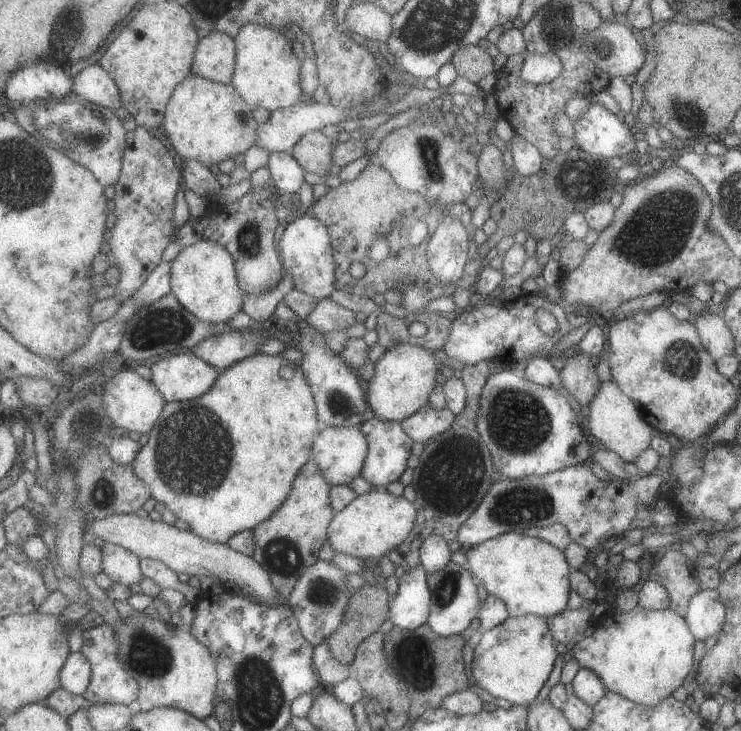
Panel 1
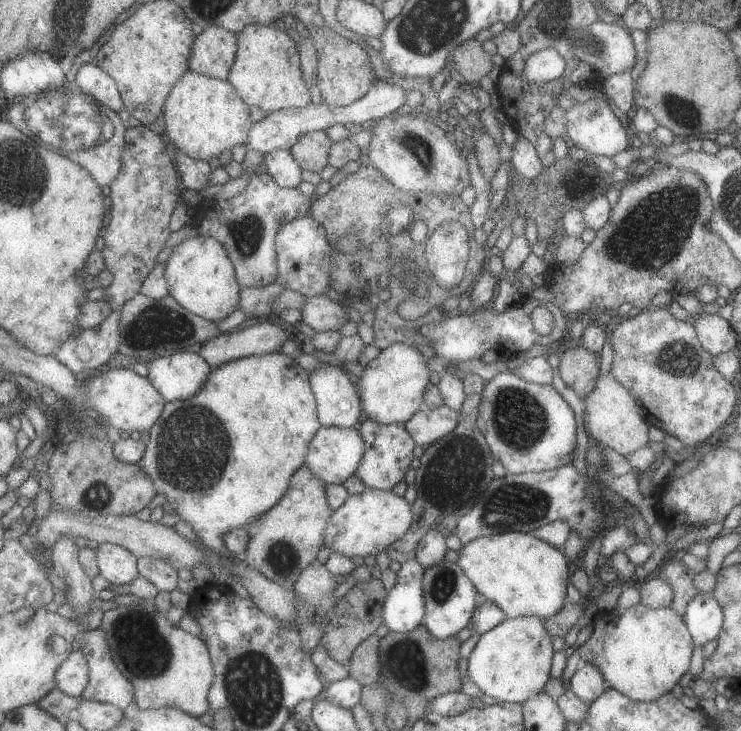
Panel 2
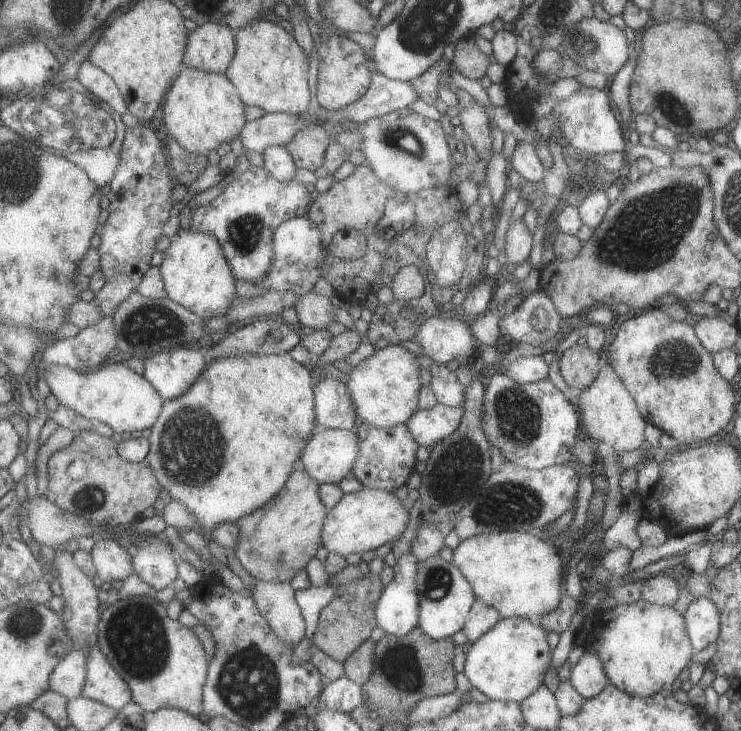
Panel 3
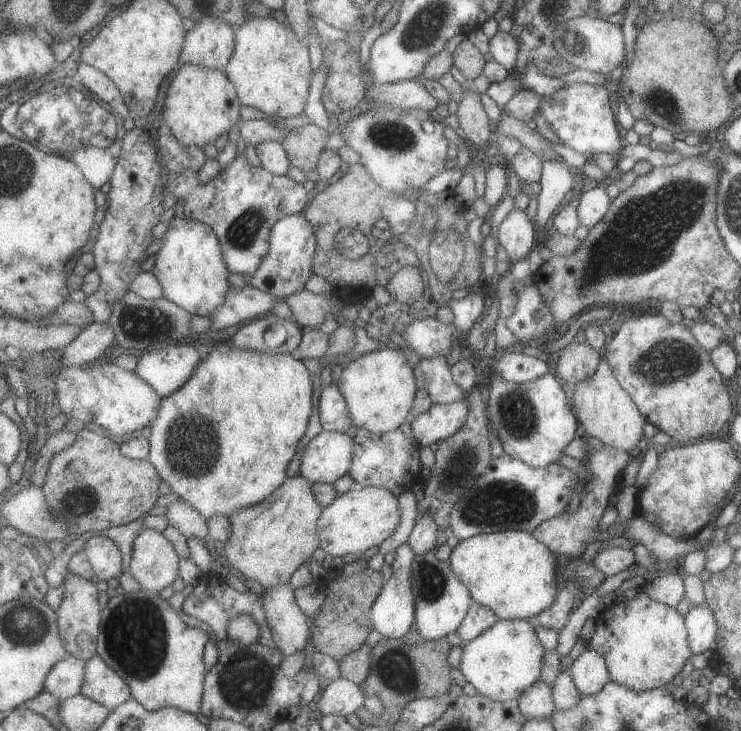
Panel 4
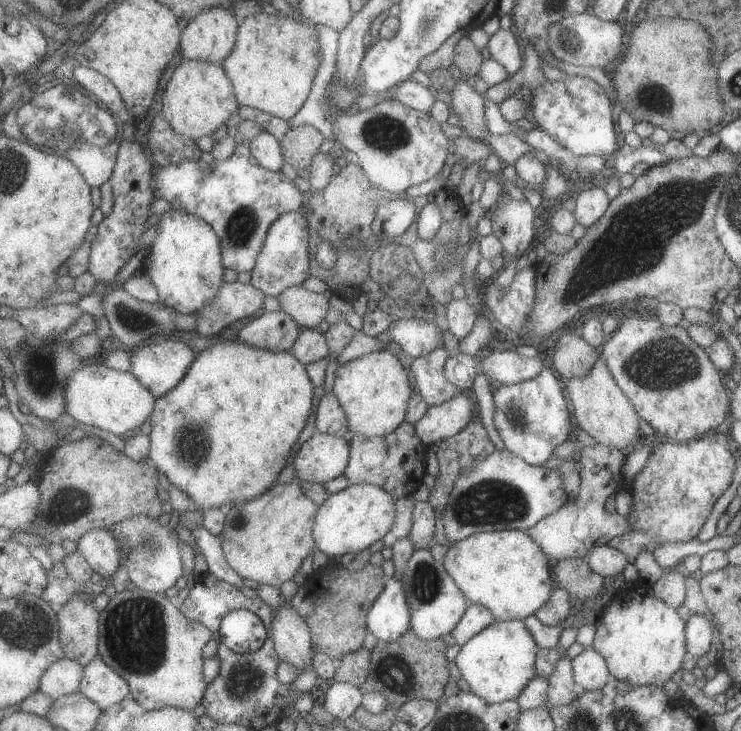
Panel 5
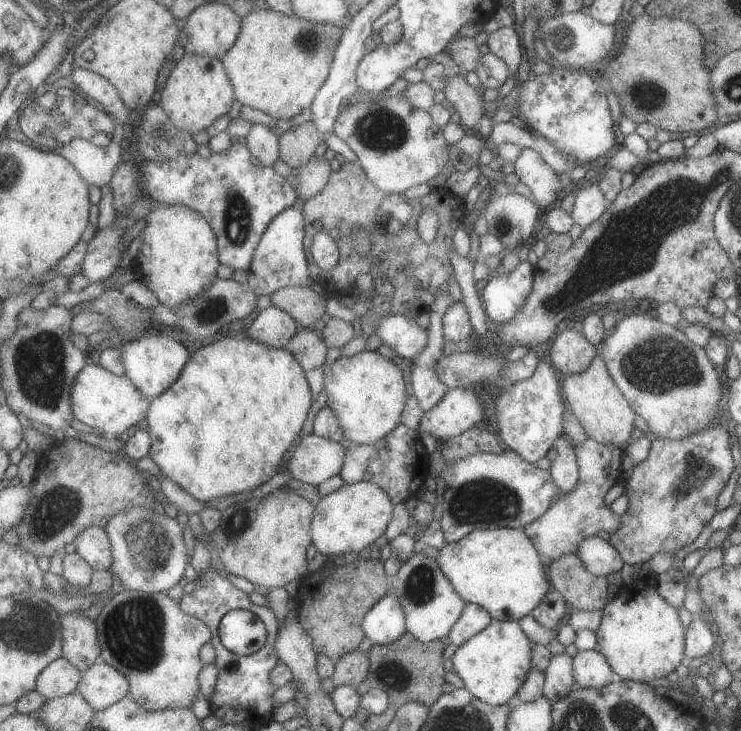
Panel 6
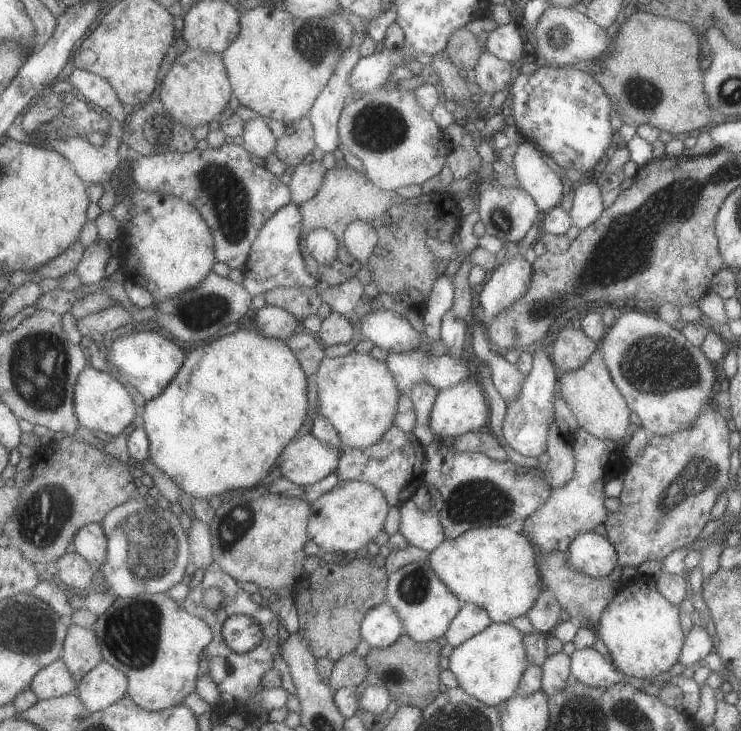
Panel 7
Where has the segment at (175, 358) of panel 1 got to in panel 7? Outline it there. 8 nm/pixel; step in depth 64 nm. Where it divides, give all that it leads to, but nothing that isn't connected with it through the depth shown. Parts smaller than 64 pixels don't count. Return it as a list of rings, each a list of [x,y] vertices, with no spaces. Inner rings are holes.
[[[135,326],[131,336],[117,337],[110,345],[107,352],[111,363],[121,374],[121,378],[135,387],[146,401],[161,396],[186,363],[187,357],[181,345],[171,338],[165,338],[160,330],[143,330]]]

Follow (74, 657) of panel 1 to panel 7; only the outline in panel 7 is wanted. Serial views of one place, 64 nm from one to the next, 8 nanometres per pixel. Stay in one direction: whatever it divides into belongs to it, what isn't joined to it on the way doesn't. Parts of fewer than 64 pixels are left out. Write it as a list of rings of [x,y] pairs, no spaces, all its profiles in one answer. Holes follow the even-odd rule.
[[[57,659],[46,666],[35,676],[32,688],[40,699],[62,697],[63,695],[77,693],[78,682],[69,670],[67,663]]]

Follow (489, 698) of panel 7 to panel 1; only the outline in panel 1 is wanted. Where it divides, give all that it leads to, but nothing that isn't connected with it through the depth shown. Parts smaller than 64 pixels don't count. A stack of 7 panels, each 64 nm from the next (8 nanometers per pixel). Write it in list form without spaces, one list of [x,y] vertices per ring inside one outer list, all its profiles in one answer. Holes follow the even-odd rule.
[[[532,614],[507,617],[501,624],[482,632],[473,652],[472,674],[476,684],[493,697],[527,706],[539,694],[557,655],[546,619]]]

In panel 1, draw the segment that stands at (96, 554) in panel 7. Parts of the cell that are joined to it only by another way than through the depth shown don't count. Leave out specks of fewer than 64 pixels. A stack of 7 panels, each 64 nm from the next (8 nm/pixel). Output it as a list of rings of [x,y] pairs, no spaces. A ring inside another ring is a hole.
[[[105,543],[104,572],[115,583],[127,587],[141,584],[145,574],[142,569],[142,559],[132,550],[115,543]]]

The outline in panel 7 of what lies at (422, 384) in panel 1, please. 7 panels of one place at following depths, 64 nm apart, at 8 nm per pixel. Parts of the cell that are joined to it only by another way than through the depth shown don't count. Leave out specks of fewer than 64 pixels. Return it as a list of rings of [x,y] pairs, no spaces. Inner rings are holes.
[[[352,350],[341,357],[325,357],[316,373],[317,394],[320,404],[319,413],[336,428],[344,442],[343,448],[365,448],[378,443],[395,426],[395,417],[400,405],[402,392],[387,361],[381,361],[371,352],[362,353]]]

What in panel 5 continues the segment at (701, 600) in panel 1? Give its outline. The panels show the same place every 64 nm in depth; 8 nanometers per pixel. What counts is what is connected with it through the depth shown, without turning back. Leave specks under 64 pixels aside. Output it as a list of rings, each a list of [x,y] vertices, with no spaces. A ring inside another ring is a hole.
[[[689,613],[685,622],[684,635],[686,638],[687,657],[696,657],[705,654],[711,646],[713,636],[713,622],[709,622],[704,614]]]

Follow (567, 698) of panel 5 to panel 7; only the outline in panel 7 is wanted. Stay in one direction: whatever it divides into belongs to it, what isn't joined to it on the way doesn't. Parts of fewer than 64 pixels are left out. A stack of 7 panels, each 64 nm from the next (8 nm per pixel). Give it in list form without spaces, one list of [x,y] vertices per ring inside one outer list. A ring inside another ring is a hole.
[[[563,653],[547,655],[545,662],[540,666],[542,670],[542,681],[540,690],[547,697],[563,691],[568,685],[570,674],[570,656]]]

